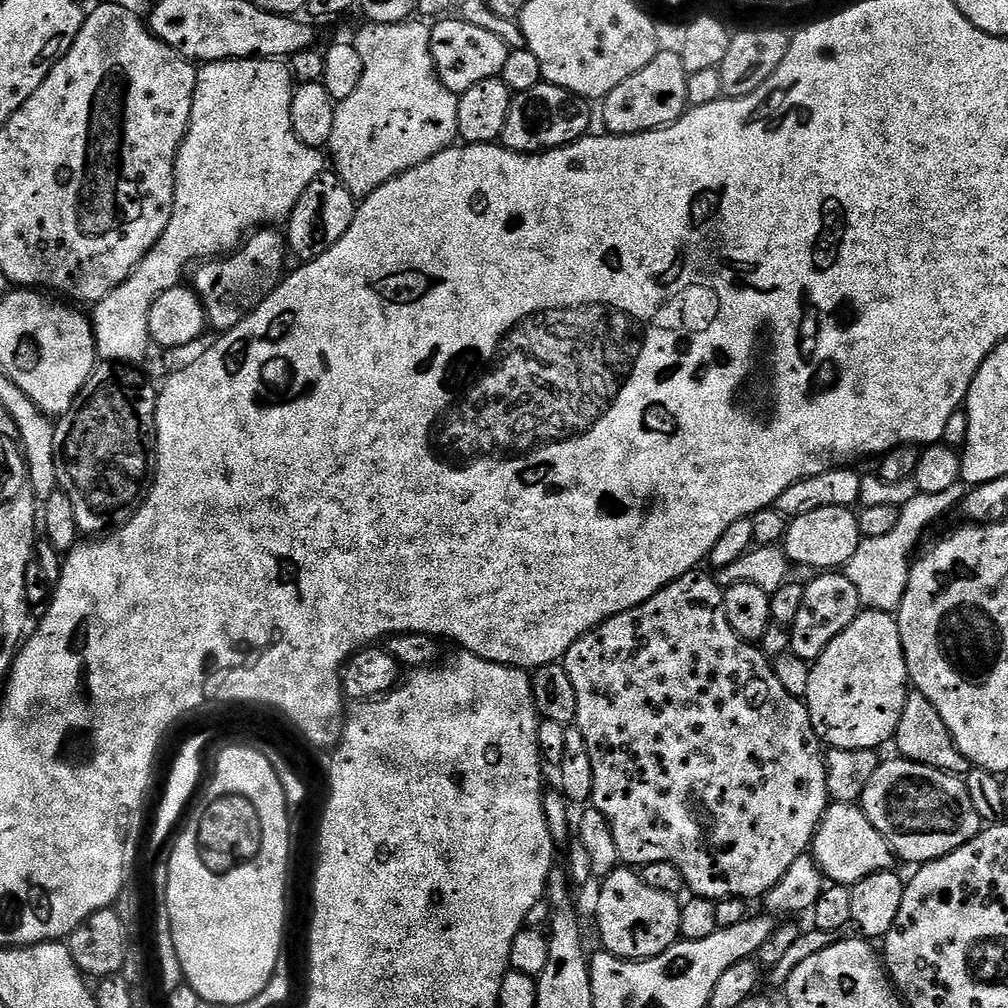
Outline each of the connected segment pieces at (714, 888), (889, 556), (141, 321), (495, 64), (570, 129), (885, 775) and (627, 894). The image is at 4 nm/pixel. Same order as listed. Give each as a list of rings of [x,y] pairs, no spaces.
[[[704,570],[682,574],[682,578],[670,582],[646,602],[634,606],[628,612],[611,616],[578,638],[578,642],[574,642],[574,646],[570,646],[564,655],[562,663],[566,674],[570,674],[574,695],[578,698],[574,727],[582,730],[582,738],[586,738],[586,750],[590,750],[590,763],[594,766],[594,790],[590,804],[606,814],[606,822],[610,822],[614,830],[614,842],[625,865],[670,862],[678,866],[687,891],[692,896],[715,901],[740,896],[751,901],[752,896],[762,898],[766,895],[778,878],[790,870],[790,865],[811,849],[812,839],[816,837],[824,811],[830,803],[824,765],[825,749],[820,735],[810,722],[807,703],[801,697],[786,694],[786,690],[782,690],[782,682],[778,682],[774,674],[769,657],[755,643],[734,634],[730,622],[726,622],[724,588],[714,577],[707,576]]]
[[[963,483],[950,486],[950,490],[941,490],[939,494],[916,492],[905,504],[899,505],[900,517],[894,530],[882,534],[882,538],[865,536],[861,539],[858,550],[854,550],[854,558],[850,558],[850,562],[844,565],[842,571],[850,578],[850,582],[854,582],[860,603],[865,609],[873,612],[899,613],[900,603],[908,585],[908,555],[919,542],[924,528],[934,523],[943,512],[950,511],[955,504],[957,507],[965,495],[966,488]]]
[[[280,58],[275,60],[213,60],[199,65],[196,74],[196,89],[194,90],[194,106],[190,110],[190,122],[176,155],[176,185],[174,186],[174,206],[170,214],[170,222],[166,222],[166,230],[162,230],[162,238],[158,238],[158,242],[148,251],[146,258],[142,258],[142,262],[138,262],[138,266],[128,275],[126,282],[122,282],[114,291],[106,294],[106,298],[98,301],[90,312],[92,333],[96,336],[96,351],[101,361],[140,362],[150,343],[148,319],[150,318],[150,306],[154,306],[156,299],[166,290],[181,287],[183,280],[180,279],[183,278],[184,271],[188,267],[191,269],[197,262],[220,258],[231,253],[240,247],[245,237],[265,226],[283,225],[294,206],[298,206],[298,198],[302,196],[306,186],[310,186],[310,182],[314,182],[314,178],[318,178],[318,174],[325,171],[325,153],[321,149],[306,146],[306,142],[302,142],[302,138],[298,138],[294,134],[293,123],[290,121],[290,102],[293,91],[292,71],[288,69],[287,63]]]
[[[440,18],[431,25],[430,54],[434,58],[434,66],[442,86],[454,93],[470,90],[470,86],[478,86],[478,82],[486,82],[499,77],[502,66],[506,66],[509,49],[502,38],[490,34],[490,30],[482,30],[478,26],[470,26],[470,22],[453,18]]]
[[[542,82],[534,90],[515,93],[510,114],[506,114],[506,126],[502,126],[499,143],[511,152],[539,154],[552,148],[565,148],[575,140],[589,135],[593,105],[587,99],[562,86]]]
[[[885,759],[878,766],[878,770],[874,770],[874,778],[870,778],[870,783],[864,791],[862,807],[866,818],[870,818],[874,830],[878,830],[882,838],[886,838],[888,847],[899,859],[901,856],[906,863],[912,864],[911,866],[940,860],[973,840],[982,831],[978,810],[974,810],[974,802],[970,802],[968,785],[959,775],[943,772],[913,760],[895,759]]]
[[[628,866],[613,870],[603,877],[600,893],[596,896],[596,928],[600,931],[603,951],[619,956],[622,960],[652,960],[662,954],[671,944],[677,943],[680,936],[681,901],[670,894],[662,894],[662,890],[654,890],[642,882],[639,871]]]

